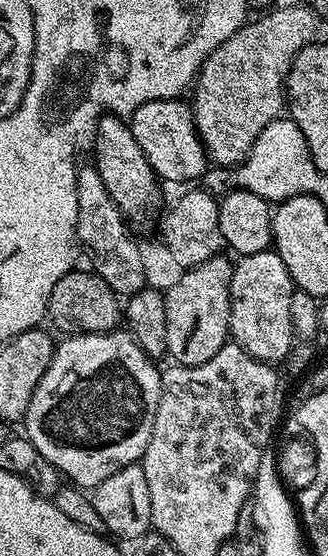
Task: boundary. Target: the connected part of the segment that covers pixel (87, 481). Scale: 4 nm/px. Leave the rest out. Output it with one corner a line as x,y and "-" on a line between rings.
125,329
103,335
71,335
62,340
56,344
51,365
31,397
23,431
70,484
92,489
107,481
111,473
138,462
147,449
161,396
161,371

